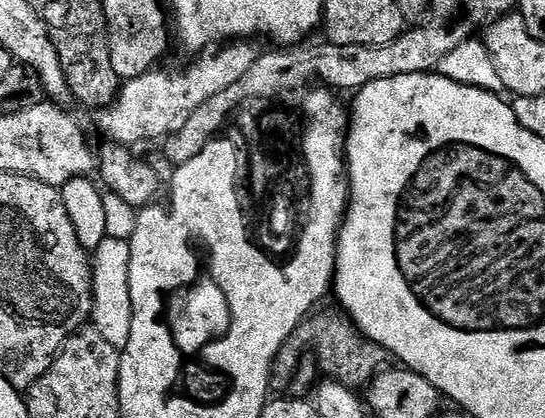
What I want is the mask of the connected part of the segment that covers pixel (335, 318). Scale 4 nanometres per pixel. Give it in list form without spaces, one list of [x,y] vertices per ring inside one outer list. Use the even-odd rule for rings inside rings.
[[[334,311],[323,312],[319,317],[316,315],[310,322],[299,324],[297,330],[289,334],[287,341],[281,346],[281,350],[277,350],[273,358],[270,387],[272,393],[286,393],[283,391],[290,386],[291,379],[294,378],[295,371],[303,360],[303,351],[306,348],[323,348],[322,375],[356,390],[370,384],[371,379],[388,363],[389,354],[380,344],[373,343],[368,336],[361,334],[359,327],[342,311]]]

